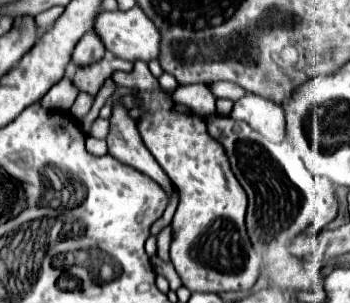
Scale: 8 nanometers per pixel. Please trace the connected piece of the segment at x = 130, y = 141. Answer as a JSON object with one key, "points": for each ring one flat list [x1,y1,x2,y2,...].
{"points":[[119,103,113,105,107,145,109,145,109,153,115,159,119,159,123,165,129,165,129,167,141,171,143,175,147,175,155,183,159,183,161,189,167,193,167,197,171,197,175,193,171,179,157,165,155,157,143,145,135,121,127,115,127,111]]}

